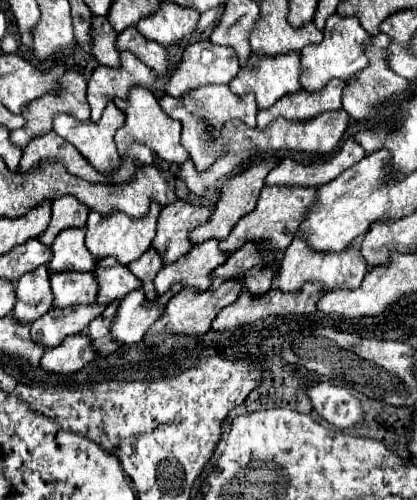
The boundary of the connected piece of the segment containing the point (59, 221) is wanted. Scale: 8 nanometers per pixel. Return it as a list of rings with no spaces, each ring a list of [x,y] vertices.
[[[61,197],[57,199],[53,205],[51,205],[51,223],[49,227],[39,235],[39,241],[43,245],[51,245],[55,241],[55,237],[69,229],[69,227],[85,227],[85,221],[87,221],[87,215],[89,215],[89,209],[79,203],[77,199],[73,197]]]

